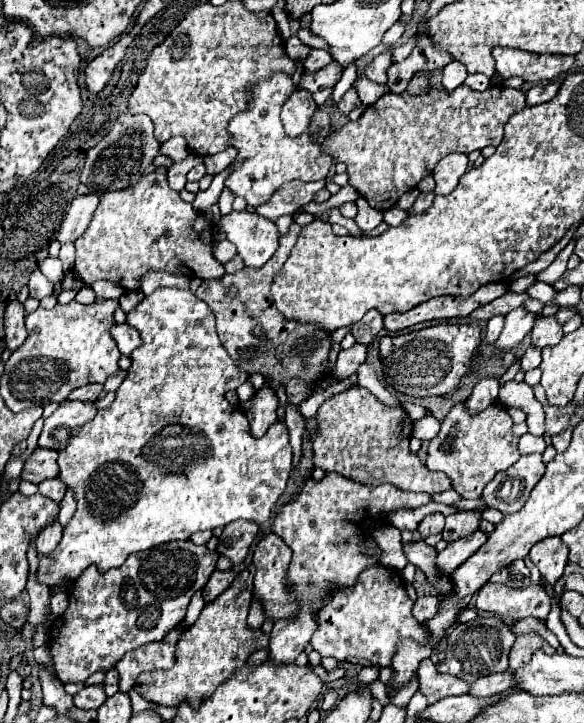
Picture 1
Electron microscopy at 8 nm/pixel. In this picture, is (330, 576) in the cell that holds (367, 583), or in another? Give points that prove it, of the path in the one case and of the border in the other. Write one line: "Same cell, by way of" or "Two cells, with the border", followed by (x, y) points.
Two cells, with the border (326, 604), (327, 601), (333, 600), (336, 592), (353, 588), (358, 583), (358, 578), (362, 572), (379, 563)

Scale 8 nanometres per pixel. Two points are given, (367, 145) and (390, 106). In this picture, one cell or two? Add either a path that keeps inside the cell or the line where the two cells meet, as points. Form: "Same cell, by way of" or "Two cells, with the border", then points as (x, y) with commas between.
Same cell, by way of (380, 128)

